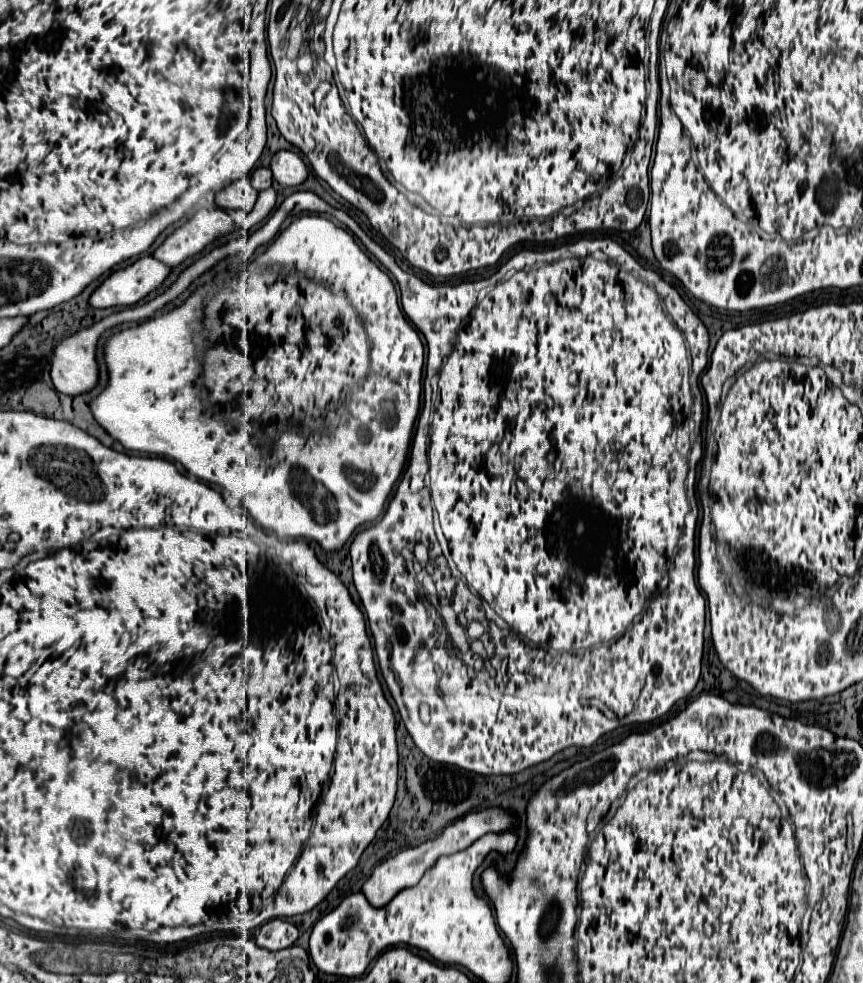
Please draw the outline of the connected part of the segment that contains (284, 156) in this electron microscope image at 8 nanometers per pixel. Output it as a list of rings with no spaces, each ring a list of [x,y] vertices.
[[[279,150],[273,156],[269,168],[273,172],[273,178],[281,186],[297,186],[307,178],[305,162],[295,152],[289,152],[289,150]]]

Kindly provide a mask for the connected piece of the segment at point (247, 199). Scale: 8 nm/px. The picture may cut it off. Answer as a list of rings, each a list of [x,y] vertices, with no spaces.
[[[241,178],[227,184],[215,196],[215,204],[219,208],[241,208],[243,212],[251,210],[255,200],[257,200],[257,190],[251,186],[249,178]]]

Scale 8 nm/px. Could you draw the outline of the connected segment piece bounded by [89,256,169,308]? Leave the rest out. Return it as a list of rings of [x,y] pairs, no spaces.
[[[141,256],[133,264],[111,272],[89,296],[91,308],[131,306],[153,292],[167,278],[169,266],[155,262],[153,256]]]

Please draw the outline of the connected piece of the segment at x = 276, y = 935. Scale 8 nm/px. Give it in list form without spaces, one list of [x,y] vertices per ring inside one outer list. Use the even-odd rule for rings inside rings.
[[[269,920],[255,932],[255,944],[267,950],[289,948],[297,940],[297,928],[287,920]]]

